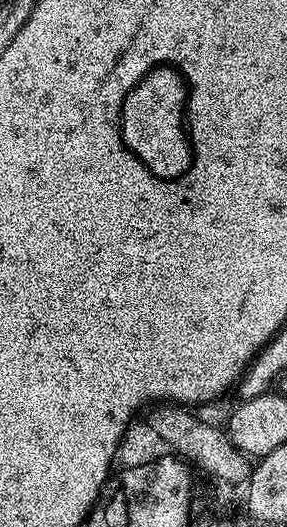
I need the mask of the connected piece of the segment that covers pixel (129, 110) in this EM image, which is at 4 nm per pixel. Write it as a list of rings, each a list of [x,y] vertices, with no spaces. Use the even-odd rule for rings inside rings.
[[[182,83],[175,87],[174,105],[178,109],[157,109],[154,106],[158,101],[157,95],[150,89],[142,88],[131,89],[129,95],[122,98],[122,143],[128,146],[139,166],[149,171],[150,176],[172,181],[188,172],[192,160],[190,138],[183,113],[188,89]]]

